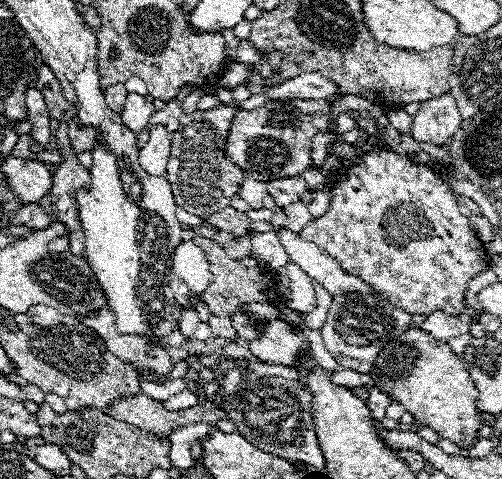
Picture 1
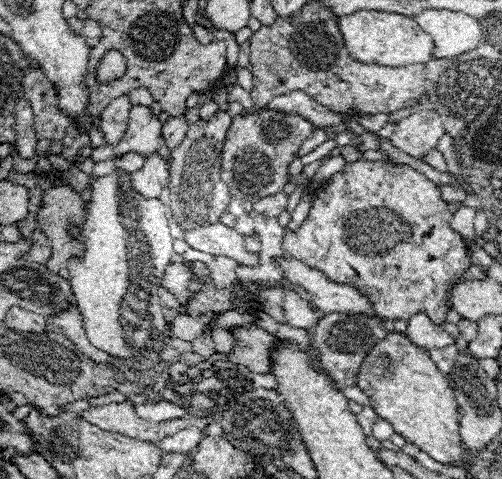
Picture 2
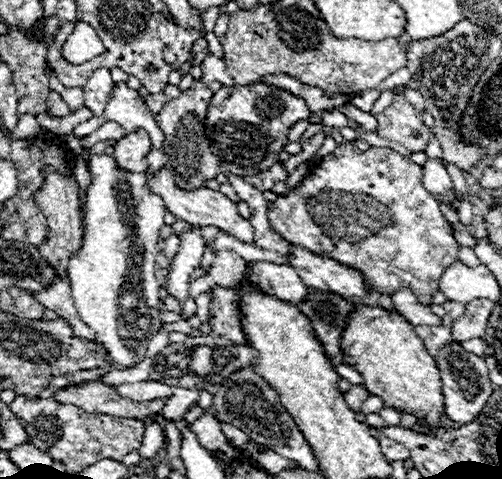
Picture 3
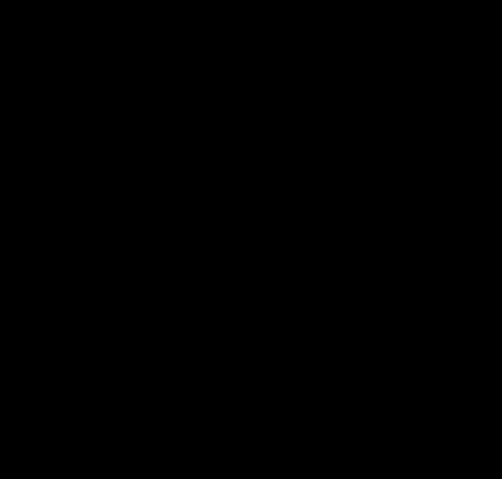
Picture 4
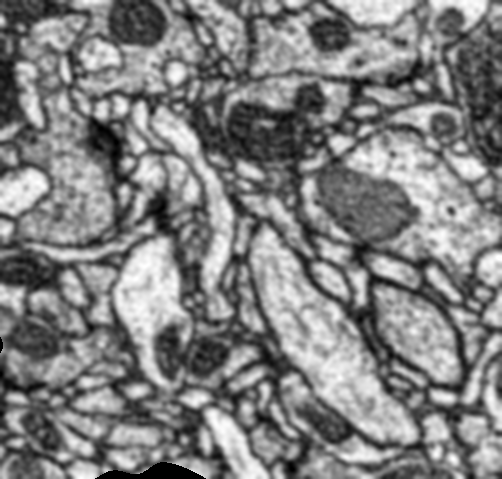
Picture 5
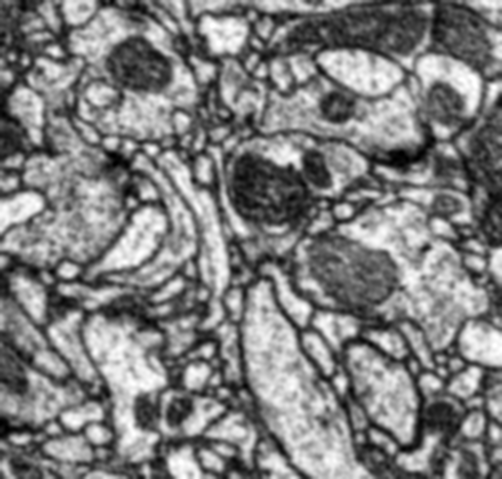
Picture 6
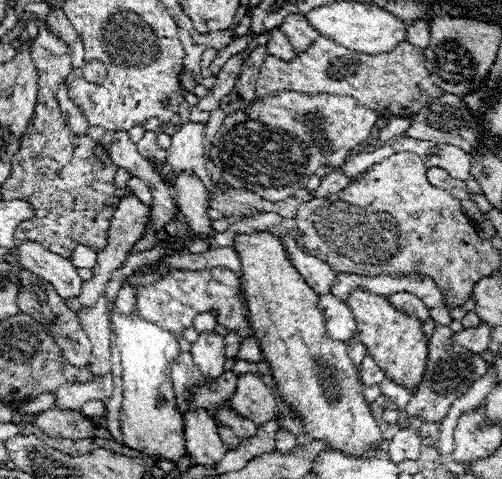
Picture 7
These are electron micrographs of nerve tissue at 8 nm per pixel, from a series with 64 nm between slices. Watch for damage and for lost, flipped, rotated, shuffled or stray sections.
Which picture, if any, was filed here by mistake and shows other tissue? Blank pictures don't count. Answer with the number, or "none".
none

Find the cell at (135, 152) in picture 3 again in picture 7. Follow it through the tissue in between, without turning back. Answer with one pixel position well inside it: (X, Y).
(129, 221)

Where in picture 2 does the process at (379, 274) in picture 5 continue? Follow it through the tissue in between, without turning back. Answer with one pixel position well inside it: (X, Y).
(330, 298)

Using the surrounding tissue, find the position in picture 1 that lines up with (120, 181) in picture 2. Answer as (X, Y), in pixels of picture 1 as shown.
(125, 163)

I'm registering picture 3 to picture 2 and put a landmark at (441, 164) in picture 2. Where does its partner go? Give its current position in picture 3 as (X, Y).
(426, 148)

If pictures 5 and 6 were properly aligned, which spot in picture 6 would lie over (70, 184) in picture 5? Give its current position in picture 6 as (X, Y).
(66, 208)

